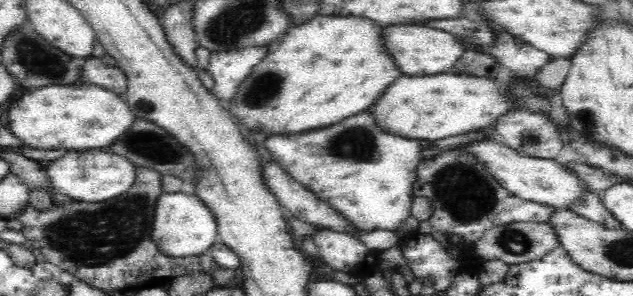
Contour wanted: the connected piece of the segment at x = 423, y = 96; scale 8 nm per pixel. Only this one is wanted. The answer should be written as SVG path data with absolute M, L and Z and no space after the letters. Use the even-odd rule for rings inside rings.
M454 71L398 74L367 112L383 134L408 140L442 140L462 133L489 130L500 114L513 110L504 104L504 97L500 97L500 86L500 81L474 75L460 76Z

